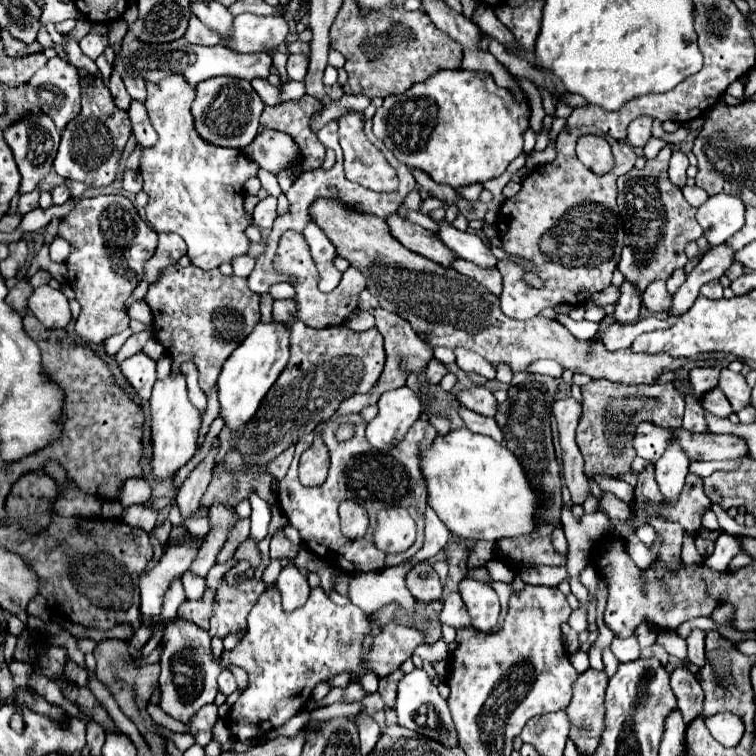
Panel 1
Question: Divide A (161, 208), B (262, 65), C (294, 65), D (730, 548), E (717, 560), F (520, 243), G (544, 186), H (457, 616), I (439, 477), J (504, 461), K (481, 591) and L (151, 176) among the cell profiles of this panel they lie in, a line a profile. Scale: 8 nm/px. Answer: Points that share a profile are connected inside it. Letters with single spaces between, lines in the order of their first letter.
A L
B
C
D E
F G
H
I J
K

